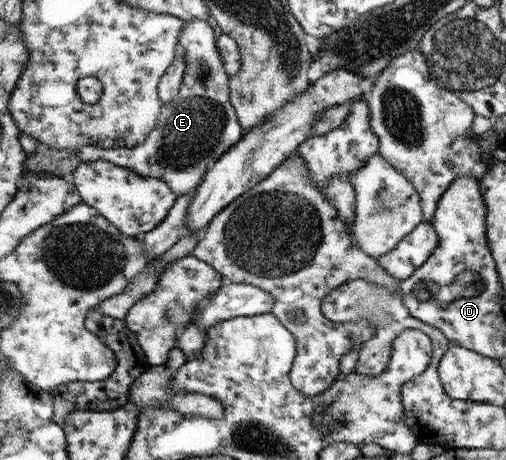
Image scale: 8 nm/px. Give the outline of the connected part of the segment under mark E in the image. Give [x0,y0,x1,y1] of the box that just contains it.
[78,20,245,196]

